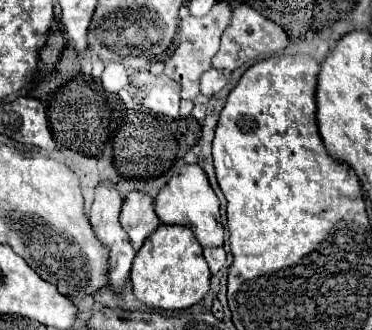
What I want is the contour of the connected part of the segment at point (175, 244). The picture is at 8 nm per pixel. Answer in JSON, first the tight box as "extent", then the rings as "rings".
{"extent":[131,224,209,310],"rings":[[[161,224],[141,246],[131,266],[135,296],[155,310],[181,310],[197,304],[209,290],[209,266],[203,258],[203,246],[187,226]]]}

